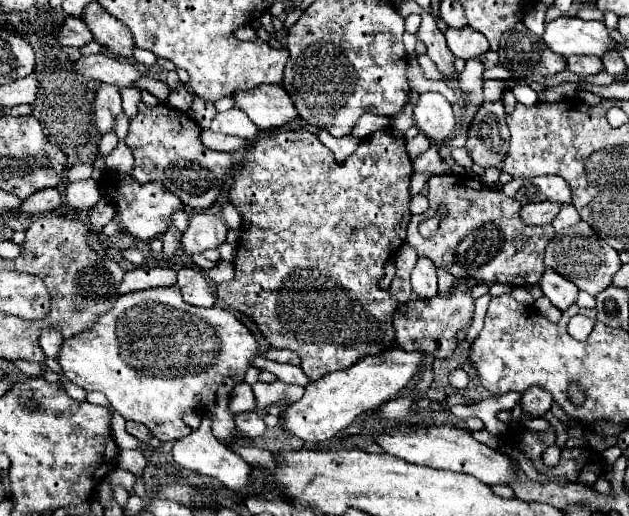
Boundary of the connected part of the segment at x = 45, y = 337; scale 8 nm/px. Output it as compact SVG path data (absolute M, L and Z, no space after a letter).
M46 329L46 331L40 335L40 345L42 345L46 357L48 357L48 359L54 359L54 361L58 361L62 341L64 341L64 339L60 337L60 333L56 333L56 331L52 331L52 329Z

